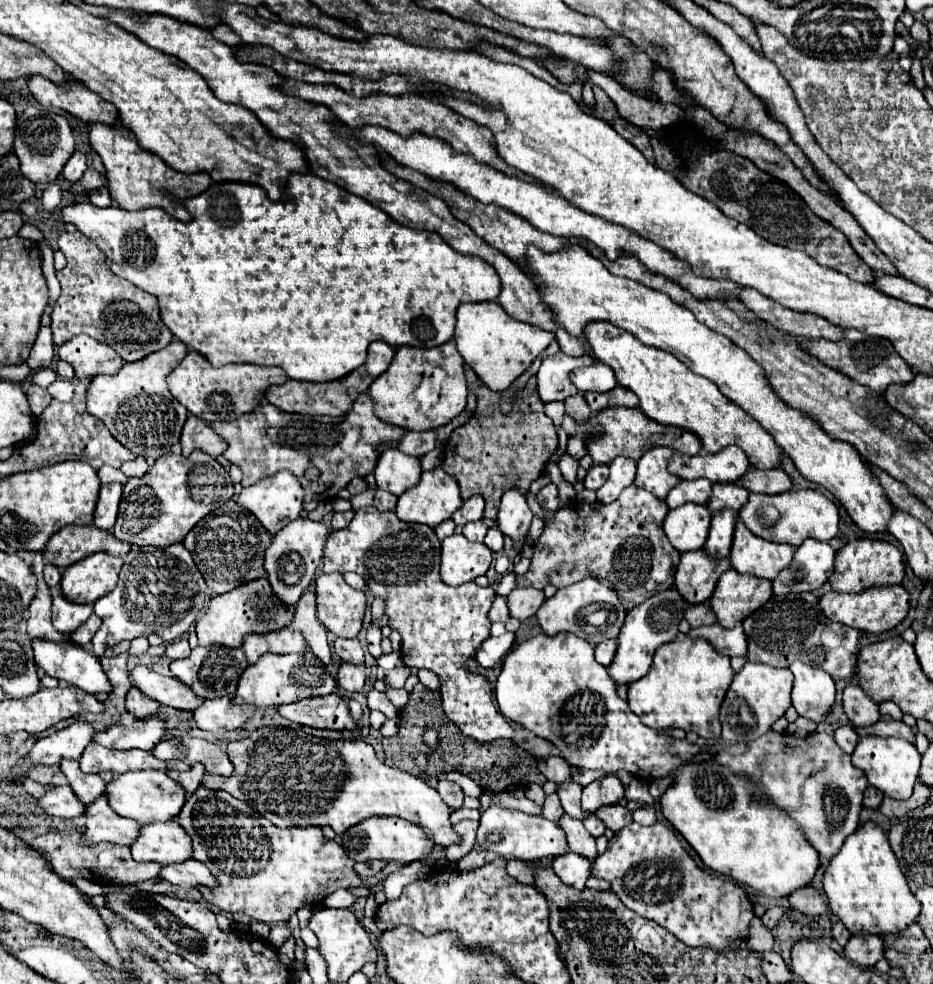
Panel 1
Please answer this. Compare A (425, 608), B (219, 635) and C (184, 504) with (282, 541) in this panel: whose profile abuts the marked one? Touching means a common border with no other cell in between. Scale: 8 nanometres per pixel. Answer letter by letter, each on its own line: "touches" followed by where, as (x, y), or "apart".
A: touches (323, 550)
B: touches (276, 593)
C: apart

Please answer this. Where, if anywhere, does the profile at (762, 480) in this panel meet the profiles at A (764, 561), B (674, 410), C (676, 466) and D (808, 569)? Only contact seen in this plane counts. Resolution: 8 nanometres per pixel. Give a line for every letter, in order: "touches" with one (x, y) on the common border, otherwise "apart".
A: apart
B: touches (764, 468)
C: touches (743, 474)
D: apart

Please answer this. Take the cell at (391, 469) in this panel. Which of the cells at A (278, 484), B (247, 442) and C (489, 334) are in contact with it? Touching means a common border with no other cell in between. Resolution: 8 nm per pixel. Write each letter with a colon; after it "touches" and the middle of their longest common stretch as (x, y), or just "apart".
A: apart
B: touches (381, 454)
C: apart

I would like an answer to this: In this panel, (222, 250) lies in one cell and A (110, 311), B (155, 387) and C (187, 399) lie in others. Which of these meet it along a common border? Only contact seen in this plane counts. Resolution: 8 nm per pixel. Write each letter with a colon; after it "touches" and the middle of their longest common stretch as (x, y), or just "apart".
A: touches (129, 280)
B: touches (182, 342)
C: touches (238, 362)

